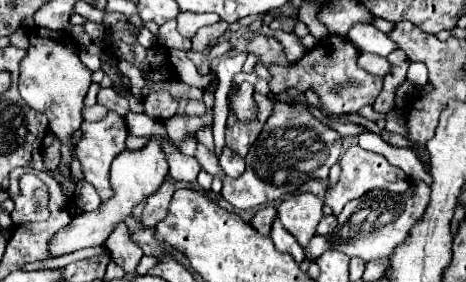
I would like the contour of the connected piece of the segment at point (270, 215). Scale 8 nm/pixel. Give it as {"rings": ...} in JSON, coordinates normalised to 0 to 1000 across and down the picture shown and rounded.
{"rings":[[[571,730],[571,738],[562,738],[562,745],[545,766],[541,801],[545,801],[558,830],[579,837],[579,794],[588,787],[588,766],[597,766],[592,738],[588,738],[588,730]]]}

